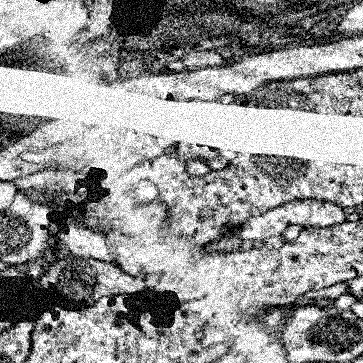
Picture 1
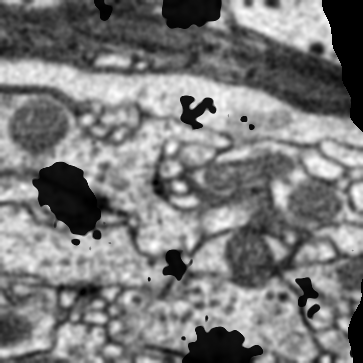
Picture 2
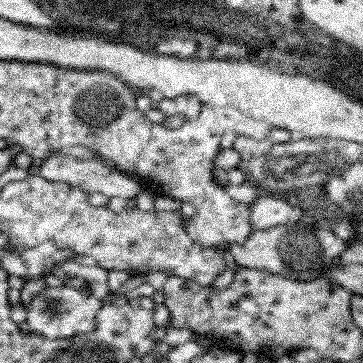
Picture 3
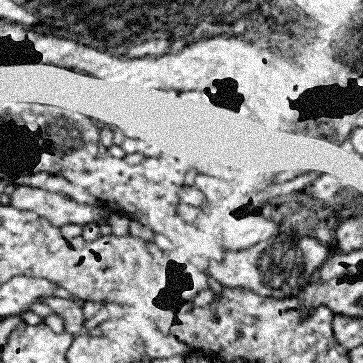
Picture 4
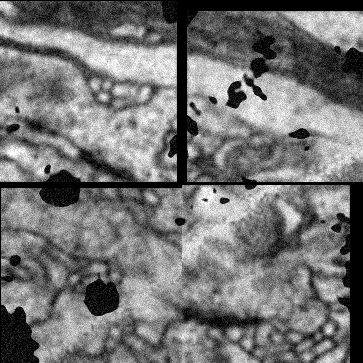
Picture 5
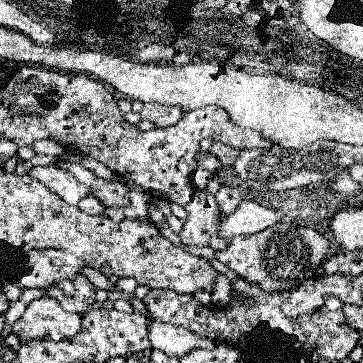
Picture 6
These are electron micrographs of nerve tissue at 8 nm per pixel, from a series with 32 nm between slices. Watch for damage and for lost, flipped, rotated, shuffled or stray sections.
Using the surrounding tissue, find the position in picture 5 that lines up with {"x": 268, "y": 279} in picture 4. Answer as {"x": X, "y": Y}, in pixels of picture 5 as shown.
{"x": 245, "y": 232}

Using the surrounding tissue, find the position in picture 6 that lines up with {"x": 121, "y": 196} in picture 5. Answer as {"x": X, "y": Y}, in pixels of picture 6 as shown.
{"x": 148, "y": 211}

